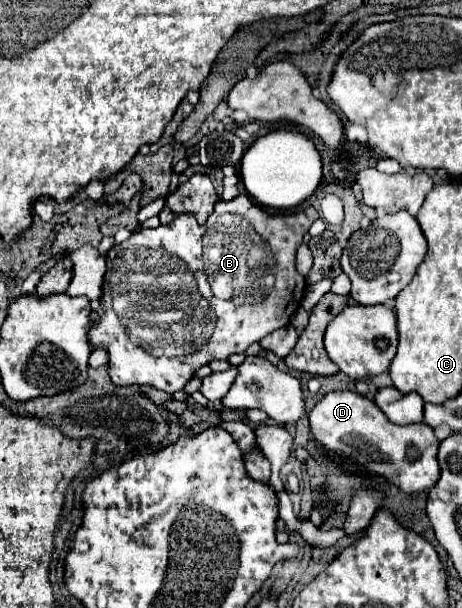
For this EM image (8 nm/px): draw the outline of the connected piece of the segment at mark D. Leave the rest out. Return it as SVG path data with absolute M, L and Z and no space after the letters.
M328 392L310 412L312 436L330 452L352 458L370 474L380 474L406 492L430 490L438 478L438 440L434 430L420 422L410 426L392 424L380 408L358 392Z

